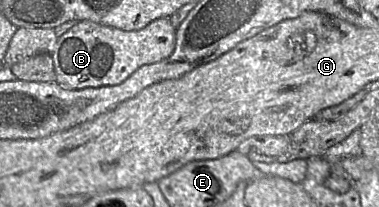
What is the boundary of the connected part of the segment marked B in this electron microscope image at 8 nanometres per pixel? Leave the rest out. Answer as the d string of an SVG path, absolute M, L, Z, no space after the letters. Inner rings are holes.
M169 17L159 18L142 29L132 31L124 31L89 20L83 20L76 22L71 29L60 35L48 53L53 59L56 74L55 82L62 88L79 90L88 87L97 88L121 84L141 66L157 63L168 58L173 53L175 44L176 27L172 24Z

